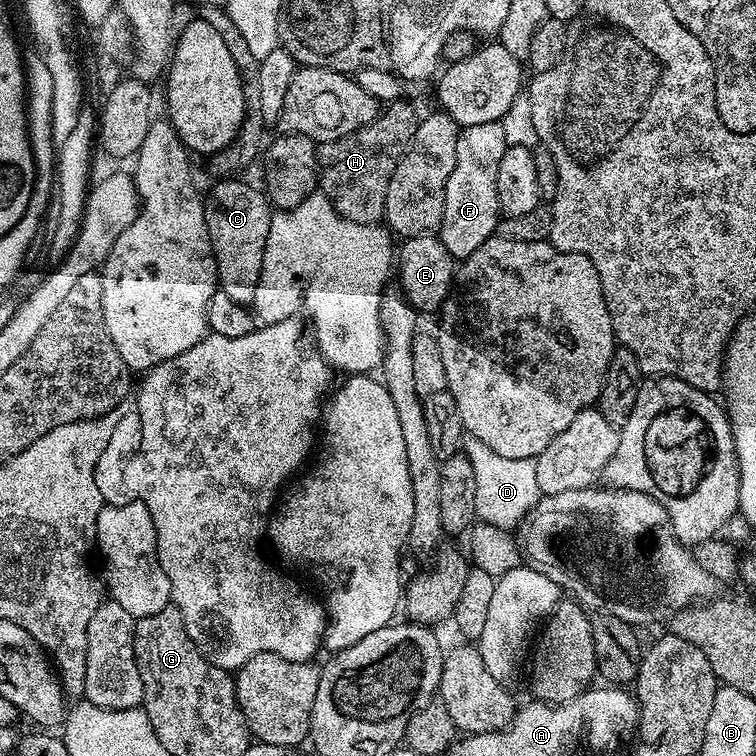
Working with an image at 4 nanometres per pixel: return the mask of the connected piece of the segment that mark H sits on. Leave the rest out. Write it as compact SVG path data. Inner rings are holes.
M396 102L381 111L374 122L337 140L323 141L316 150L318 188L325 192L338 214L350 222L380 224L384 219L386 190L396 164L416 133L418 115L405 102Z

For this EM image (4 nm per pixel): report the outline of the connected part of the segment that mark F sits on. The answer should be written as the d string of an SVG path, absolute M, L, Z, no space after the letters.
M499 120L460 130L454 170L450 170L450 178L446 182L446 202L438 229L442 246L446 246L453 261L462 262L474 254L482 242L497 235L502 219L498 202L498 166L507 149L506 130Z

